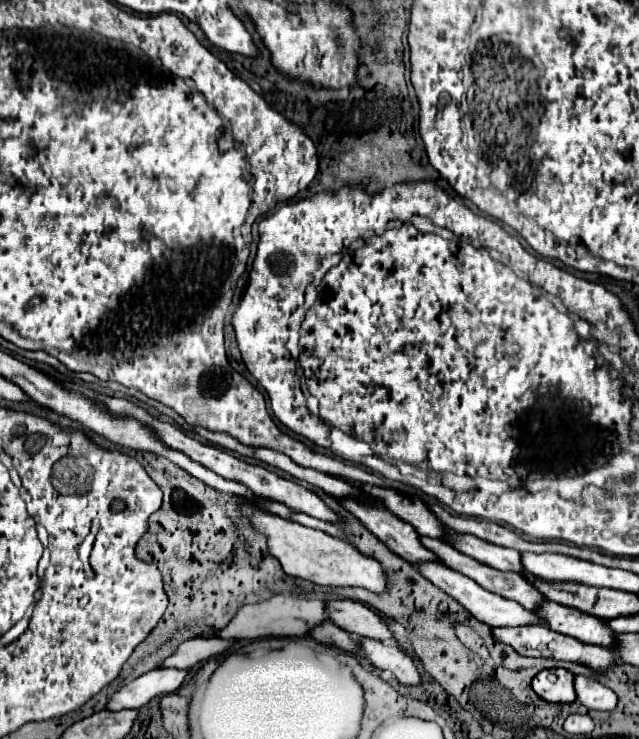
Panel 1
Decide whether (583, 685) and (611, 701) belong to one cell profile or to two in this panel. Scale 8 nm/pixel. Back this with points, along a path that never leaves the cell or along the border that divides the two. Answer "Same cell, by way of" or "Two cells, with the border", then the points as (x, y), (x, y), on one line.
Same cell, by way of (595, 692)

